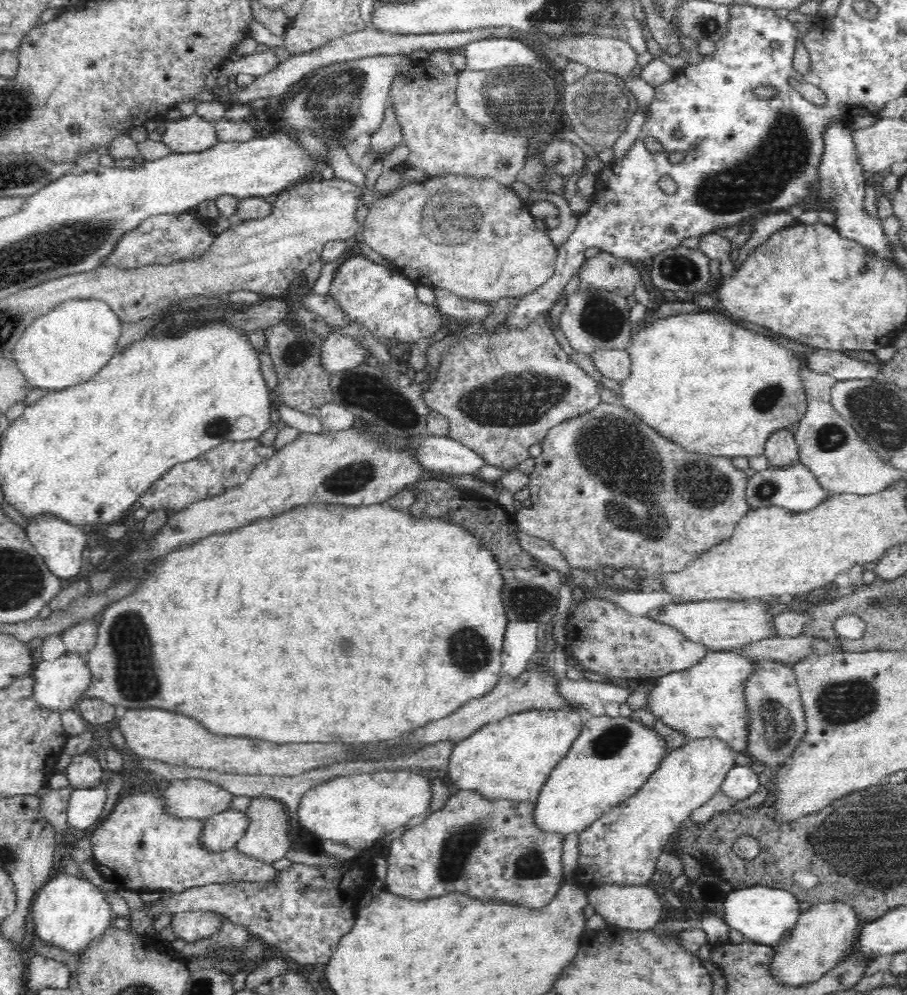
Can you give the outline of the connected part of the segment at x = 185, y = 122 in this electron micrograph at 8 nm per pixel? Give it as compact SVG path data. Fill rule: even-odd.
M196 113L169 121L161 117L158 121L165 121L166 131L162 135L161 142L172 153L202 152L219 143L213 122L199 117Z

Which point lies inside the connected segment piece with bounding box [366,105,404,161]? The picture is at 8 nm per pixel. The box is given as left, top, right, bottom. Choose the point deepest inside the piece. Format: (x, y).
(388, 136)

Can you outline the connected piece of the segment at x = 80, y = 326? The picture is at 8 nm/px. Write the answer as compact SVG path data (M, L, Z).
M72 299L34 320L18 340L12 356L33 388L64 390L86 383L110 362L118 348L122 320L100 299Z

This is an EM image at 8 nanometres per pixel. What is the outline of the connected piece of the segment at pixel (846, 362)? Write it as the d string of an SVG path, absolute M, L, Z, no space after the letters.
M816 349L804 355L804 364L812 372L830 374L836 380L866 380L878 378L884 364L858 361L842 351Z

